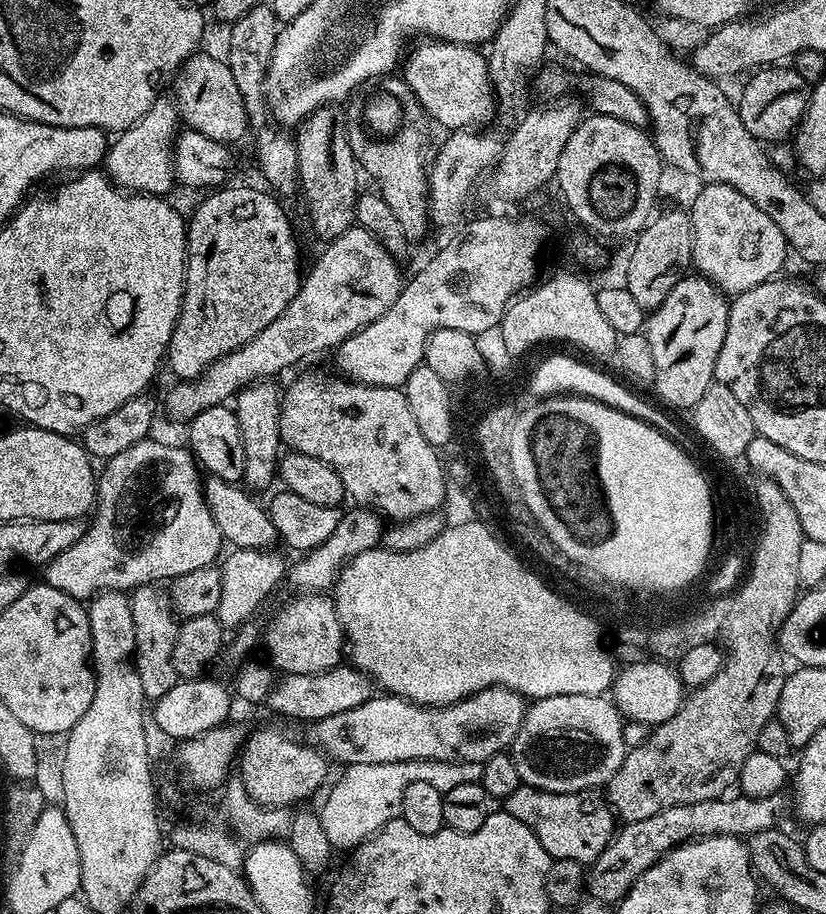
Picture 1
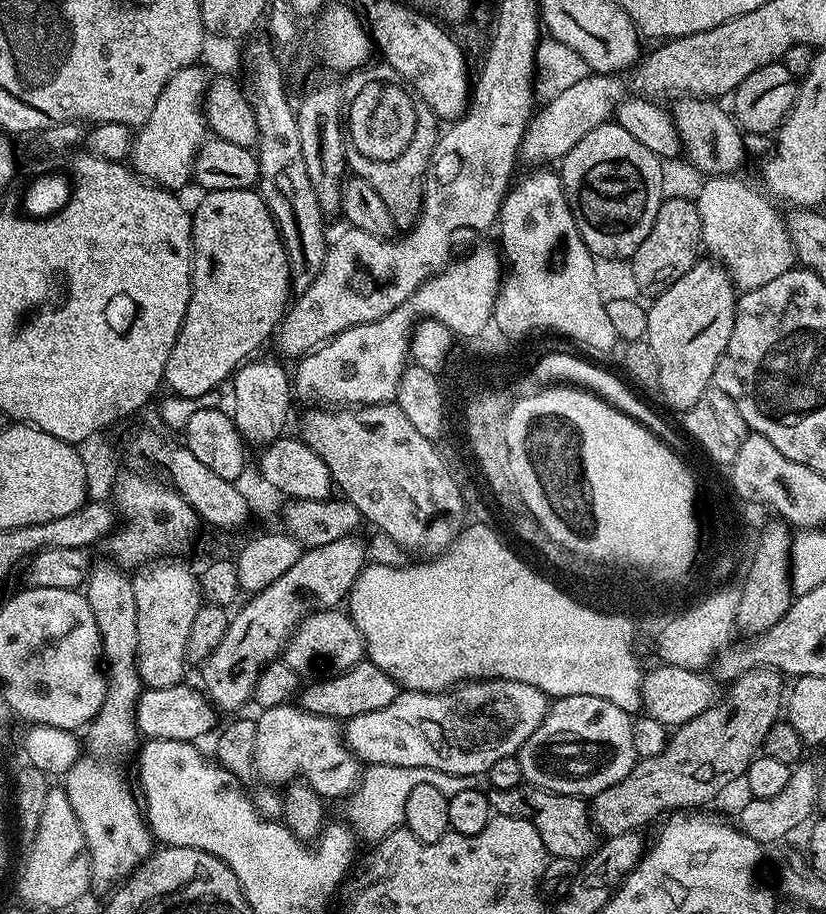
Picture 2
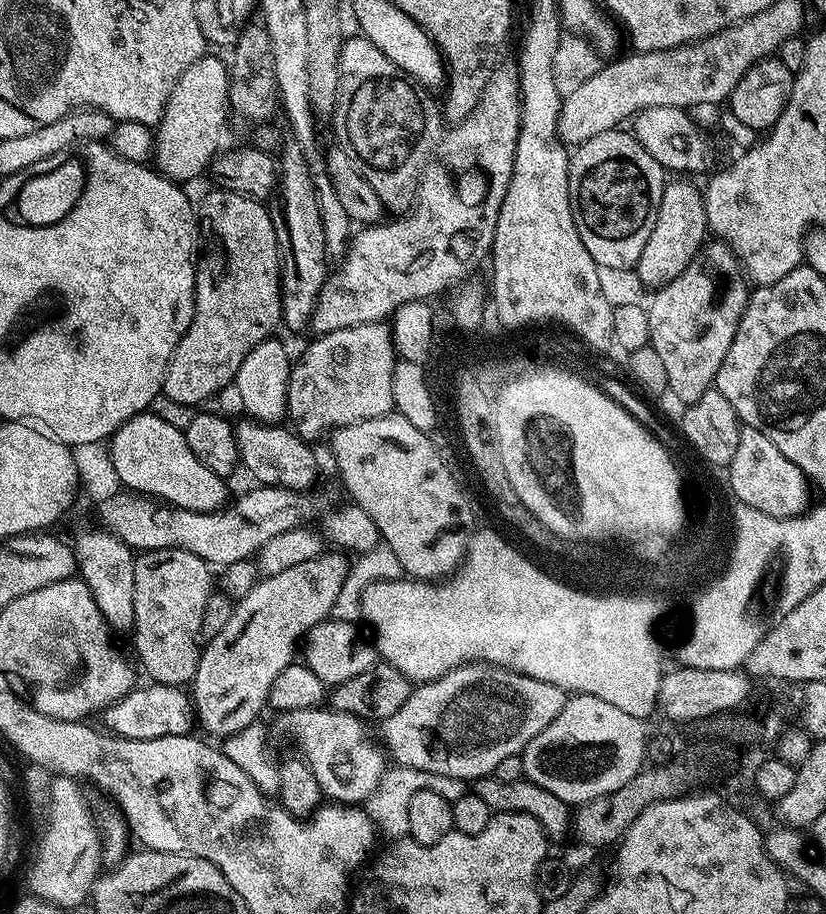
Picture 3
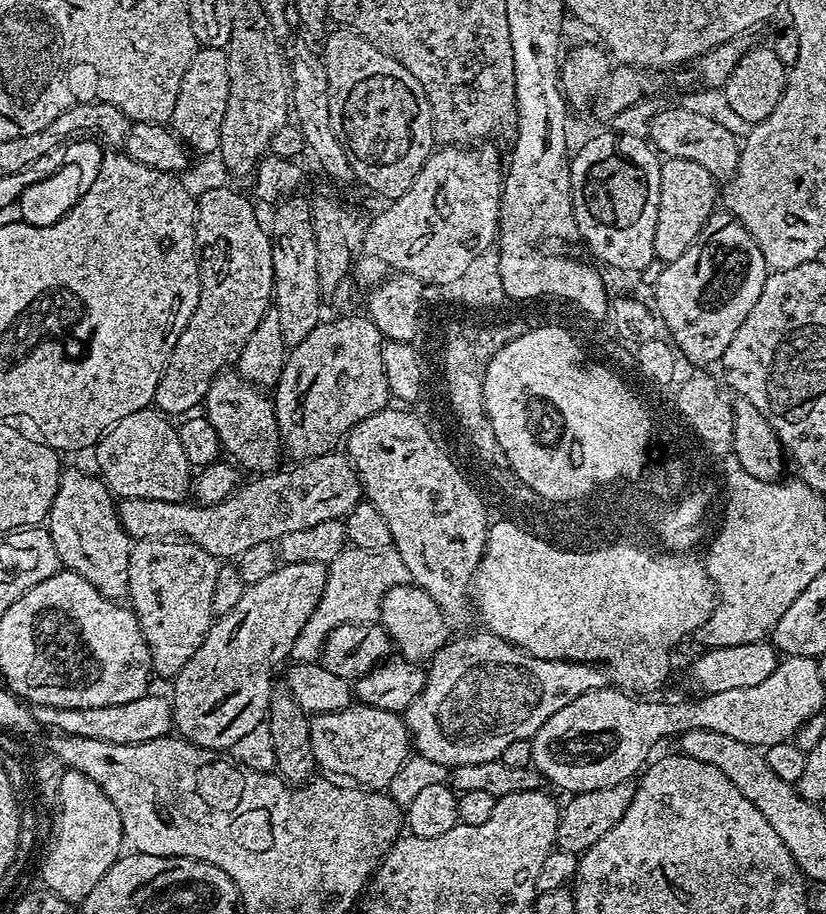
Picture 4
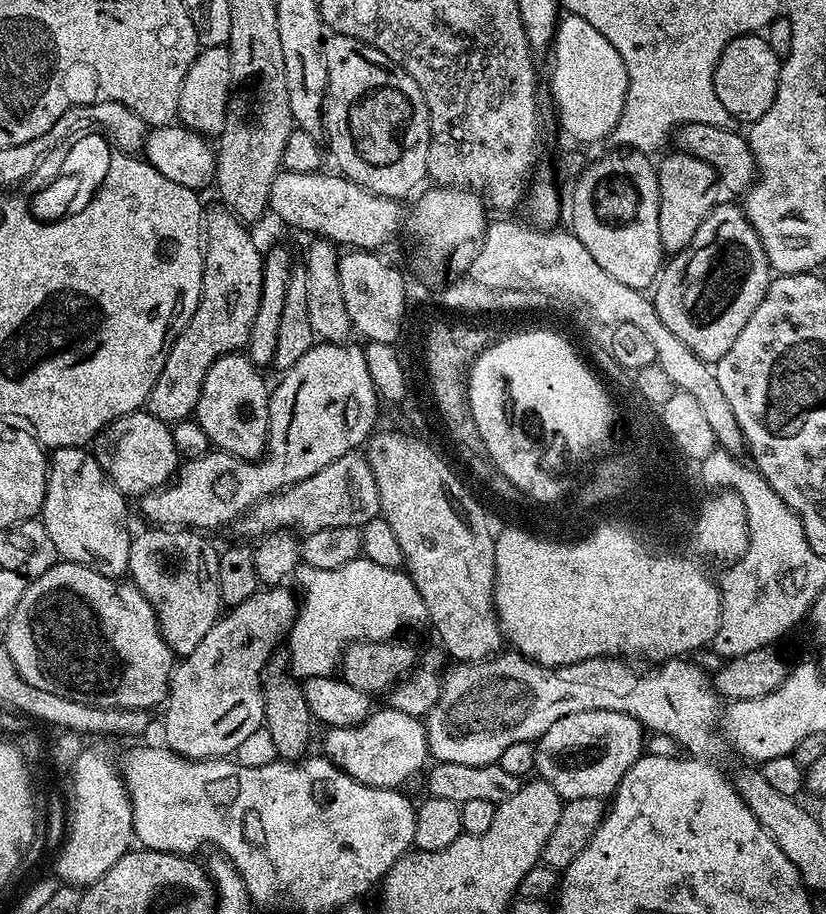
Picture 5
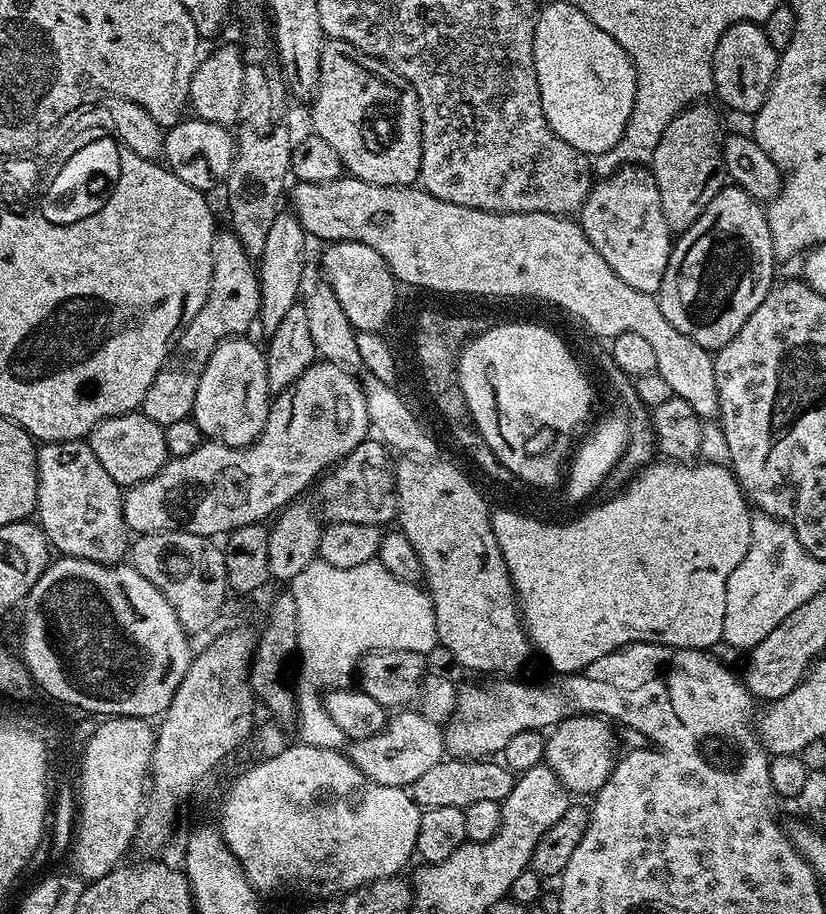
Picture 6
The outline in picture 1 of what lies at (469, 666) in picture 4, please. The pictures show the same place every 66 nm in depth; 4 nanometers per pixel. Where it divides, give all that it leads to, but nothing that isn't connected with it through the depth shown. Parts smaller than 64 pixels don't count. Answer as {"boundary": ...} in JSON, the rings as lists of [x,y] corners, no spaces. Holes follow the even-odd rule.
{"boundary":[[[499,686],[483,688],[465,700],[443,706],[413,704],[402,696],[376,694],[362,706],[354,706],[354,710],[342,710],[342,714],[315,721],[307,739],[340,766],[412,759],[483,764],[491,756],[511,749],[525,711],[525,697]]]}

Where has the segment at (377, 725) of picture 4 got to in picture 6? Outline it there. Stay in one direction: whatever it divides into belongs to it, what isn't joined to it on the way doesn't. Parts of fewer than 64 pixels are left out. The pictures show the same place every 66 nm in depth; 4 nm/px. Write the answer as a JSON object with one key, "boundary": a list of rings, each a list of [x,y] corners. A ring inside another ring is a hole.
{"boundary":[[[400,710],[378,734],[351,741],[347,745],[346,755],[354,766],[358,766],[358,770],[362,770],[362,774],[366,774],[366,778],[382,786],[407,789],[418,782],[418,778],[426,774],[426,770],[438,766],[438,762],[445,759],[444,730],[418,710]]]}

